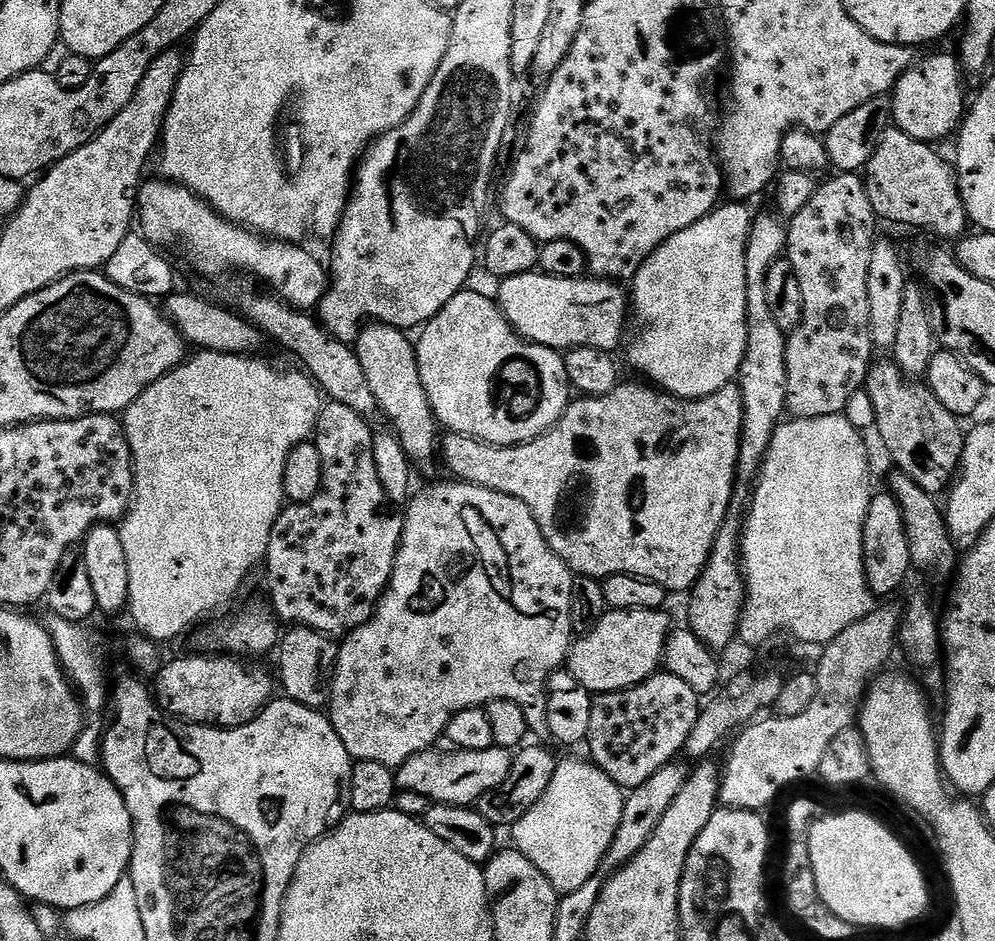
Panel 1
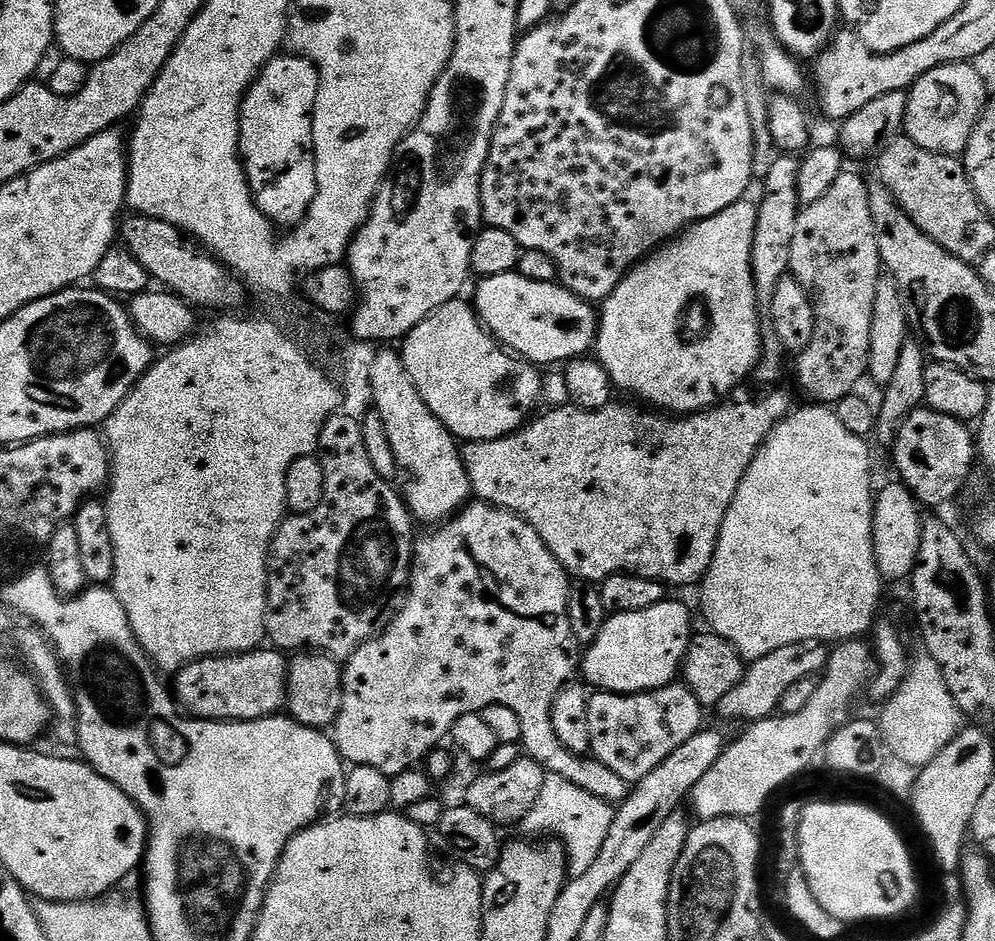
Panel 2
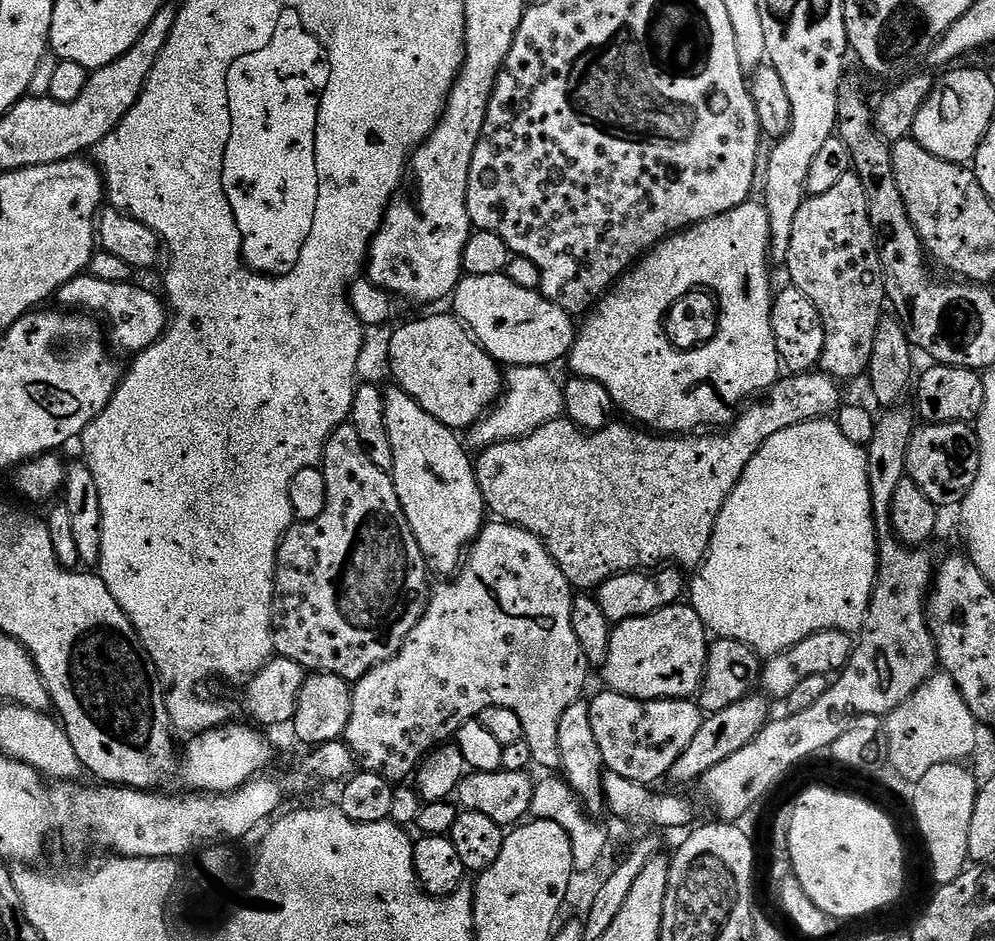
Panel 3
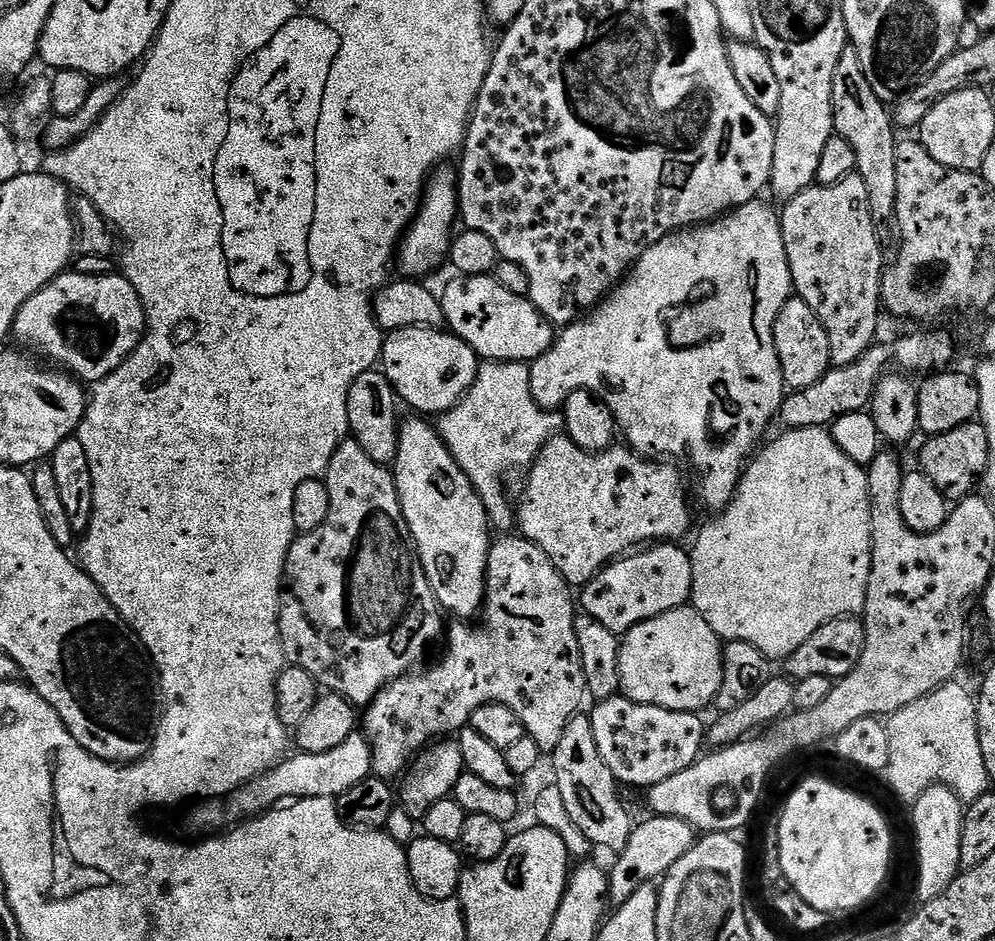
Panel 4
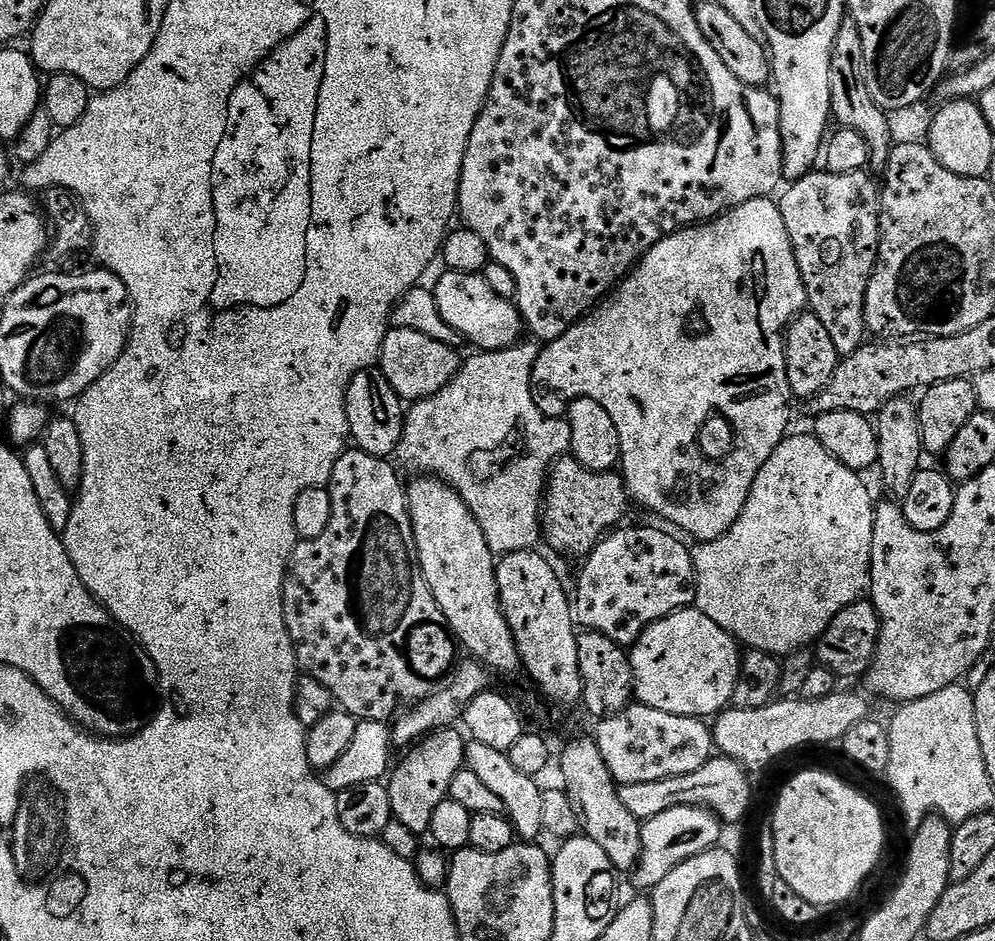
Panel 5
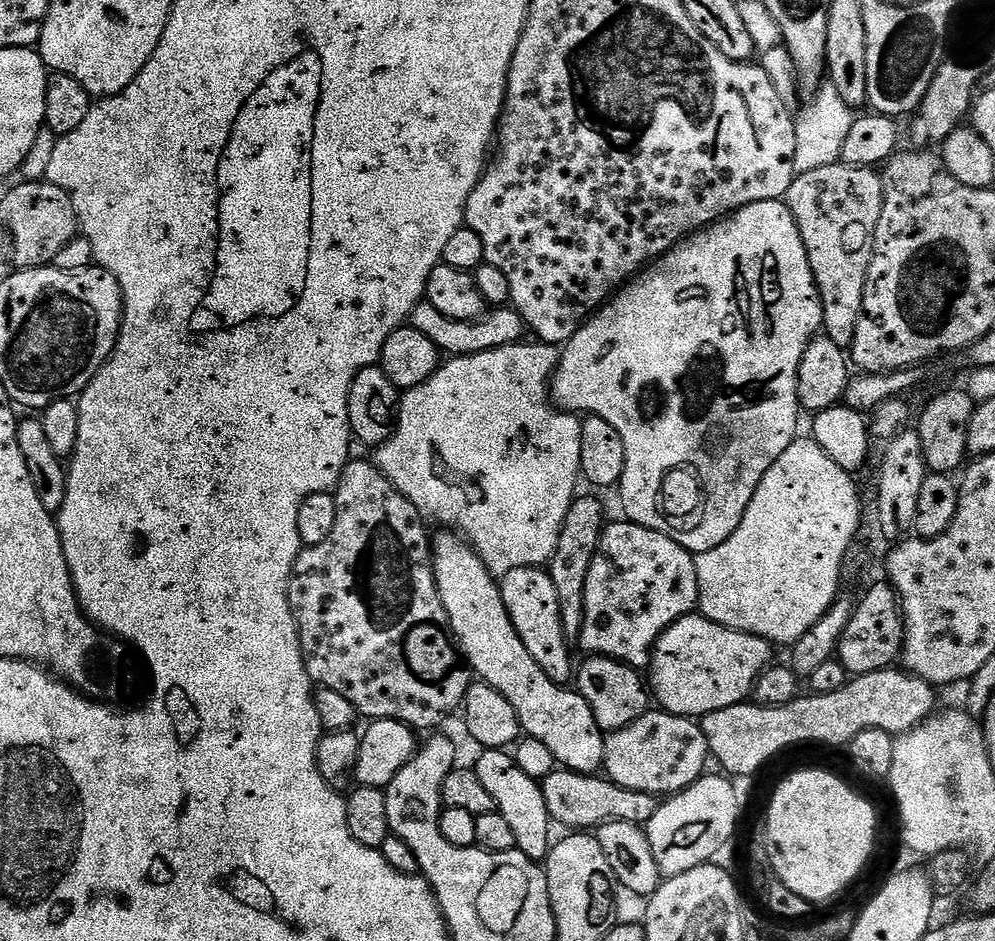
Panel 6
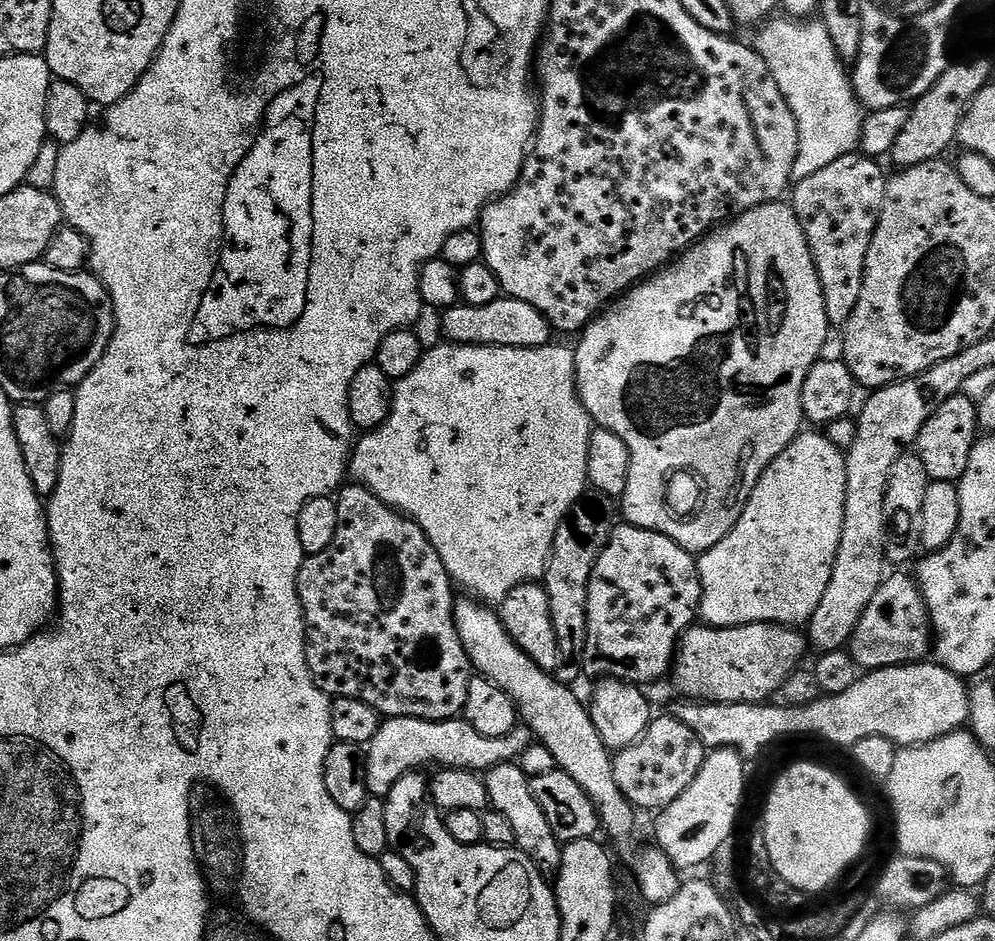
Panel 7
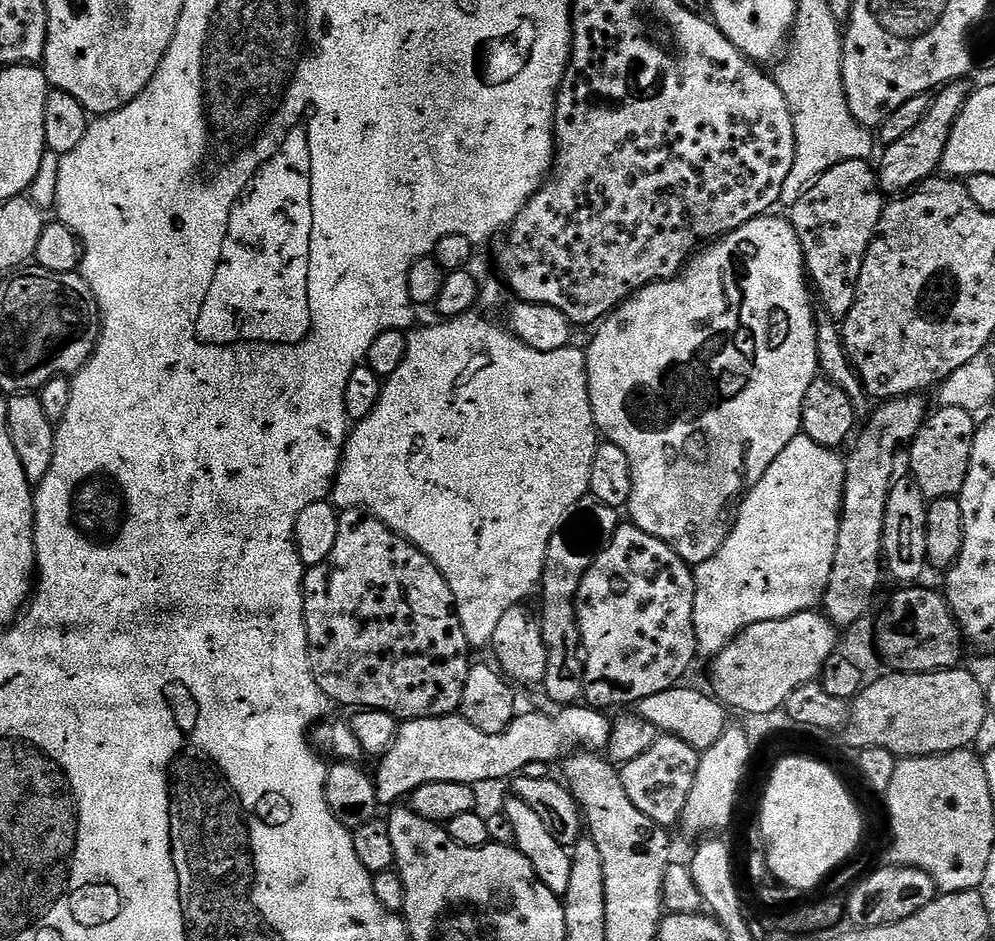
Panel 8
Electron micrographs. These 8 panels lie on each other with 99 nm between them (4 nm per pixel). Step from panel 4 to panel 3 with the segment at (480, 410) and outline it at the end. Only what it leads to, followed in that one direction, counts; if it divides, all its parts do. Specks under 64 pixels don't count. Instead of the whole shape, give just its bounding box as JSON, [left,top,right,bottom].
[469,367,564,448]

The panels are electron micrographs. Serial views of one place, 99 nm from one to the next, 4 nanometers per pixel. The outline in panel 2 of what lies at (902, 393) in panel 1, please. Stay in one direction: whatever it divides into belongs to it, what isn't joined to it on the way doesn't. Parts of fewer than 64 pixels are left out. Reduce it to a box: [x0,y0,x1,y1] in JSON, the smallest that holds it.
[890,406,978,508]

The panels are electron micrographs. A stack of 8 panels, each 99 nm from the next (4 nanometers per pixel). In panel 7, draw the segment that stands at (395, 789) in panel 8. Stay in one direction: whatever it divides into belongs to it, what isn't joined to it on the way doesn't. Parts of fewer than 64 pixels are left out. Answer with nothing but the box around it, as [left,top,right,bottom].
[364,716,534,798]

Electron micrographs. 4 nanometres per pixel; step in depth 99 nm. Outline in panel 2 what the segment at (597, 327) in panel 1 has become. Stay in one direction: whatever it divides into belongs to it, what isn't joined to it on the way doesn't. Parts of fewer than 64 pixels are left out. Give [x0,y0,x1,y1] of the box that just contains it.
[474,272,598,366]

